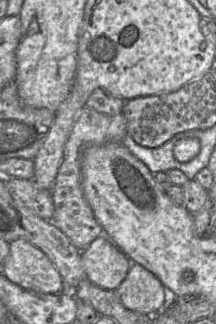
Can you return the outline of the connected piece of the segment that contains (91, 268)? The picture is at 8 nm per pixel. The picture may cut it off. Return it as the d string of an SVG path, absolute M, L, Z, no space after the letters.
M104 233L81 251L86 278L106 290L116 290L132 261Z

